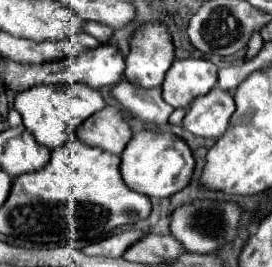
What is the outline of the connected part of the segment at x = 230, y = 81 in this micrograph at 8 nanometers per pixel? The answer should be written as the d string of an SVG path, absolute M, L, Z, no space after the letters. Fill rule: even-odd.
M244 62L242 66L228 66L228 68L222 68L218 72L218 86L222 90L230 90L234 92L238 88L238 84L242 80L248 78L248 74L254 70L254 66L250 66L248 62Z

